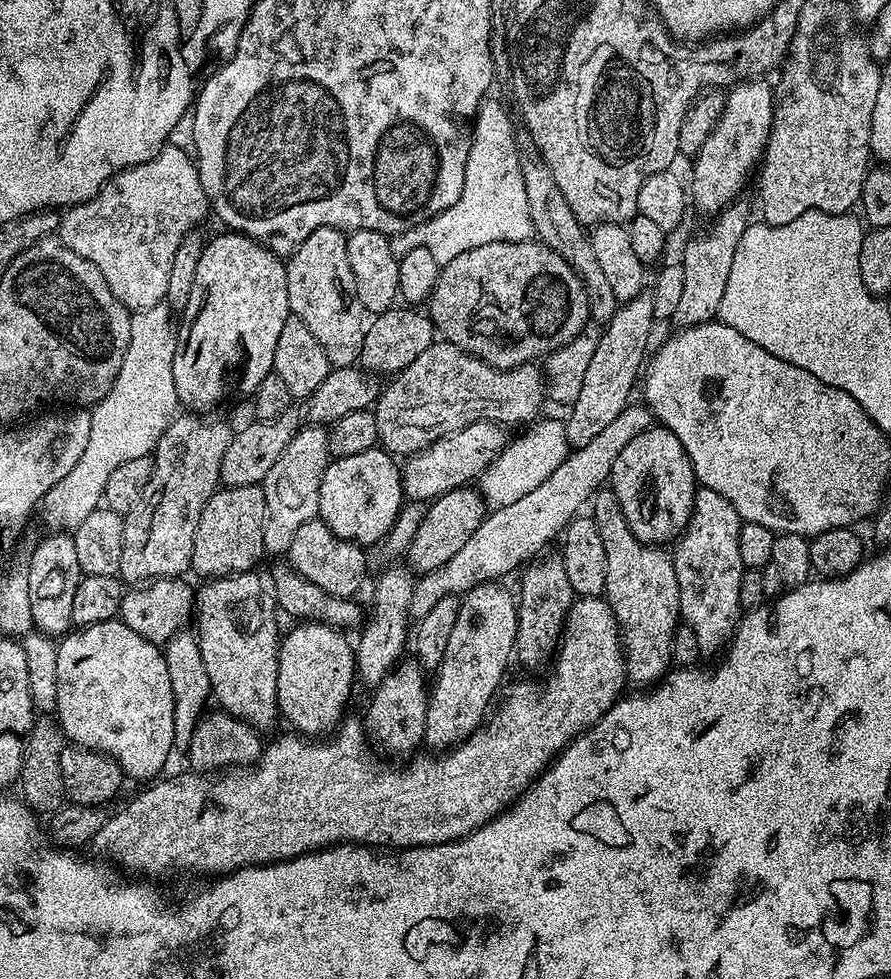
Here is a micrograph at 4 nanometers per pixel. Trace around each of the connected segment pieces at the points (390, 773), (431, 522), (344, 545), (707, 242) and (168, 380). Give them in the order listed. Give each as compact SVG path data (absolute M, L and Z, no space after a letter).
M582 596L573 603L568 612L568 620L564 624L564 637L560 640L560 647L551 665L552 673L545 678L544 684L512 684L507 685L503 693L504 701L495 705L494 711L487 717L475 732L471 732L461 744L445 751L443 754L428 754L432 756L420 756L416 754L407 761L408 768L399 768L399 763L389 762L381 758L374 751L373 745L368 739L363 719L345 718L340 721L338 727L327 737L328 744L320 744L319 739L305 738L300 734L292 736L280 736L272 745L265 747L260 753L260 759L255 764L246 768L226 768L215 774L201 774L191 770L185 770L181 776L168 776L149 783L125 808L118 812L113 811L107 822L94 834L91 847L96 847L100 852L109 852L124 868L129 868L129 873L140 878L152 878L148 876L160 876L171 868L177 868L180 872L201 872L204 878L219 878L227 873L236 872L239 868L251 868L254 864L276 864L280 860L292 860L295 856L305 856L307 852L318 852L321 848L331 848L333 844L363 844L365 846L387 846L392 850L406 848L421 848L431 844L448 844L451 840L463 840L465 836L471 836L472 831L480 828L495 816L500 815L509 806L516 803L540 776L549 764L560 755L560 752L570 741L577 736L593 728L597 722L616 705L621 699L626 688L626 673L624 670L624 646L620 643L620 627L614 618L612 608L607 599L599 596Z
M472 486L455 488L437 496L427 505L425 516L421 520L421 525L418 526L418 532L409 546L406 555L407 567L416 574L438 570L438 566L450 562L450 558L454 558L454 554L458 554L458 550L466 546L470 534L474 534L474 530L478 529L485 515L484 498L476 488L472 489Z
M319 518L302 522L302 526L294 534L294 542L290 542L286 560L294 570L298 570L298 574L310 578L314 586L322 586L326 594L345 598L357 595L355 592L364 580L364 572L369 571L365 549L352 540L338 538L338 534L334 534L334 530L330 530L330 526L326 526Z
M740 198L717 212L709 223L712 225L705 232L700 232L685 242L684 257L679 261L682 266L682 295L678 298L678 310L674 310L672 315L672 320L678 322L677 325L711 324L719 317L722 294L730 278L734 253L738 251L738 242L742 242L742 234L749 223L748 204L744 198Z
M167 303L155 304L135 313L130 326L130 346L122 358L122 370L114 386L97 404L91 405L90 442L82 450L82 458L59 482L54 482L38 505L38 516L52 532L68 532L77 528L88 515L101 507L106 482L122 462L130 458L152 456L162 434L177 415L180 399L174 390L174 350L176 333L173 309Z

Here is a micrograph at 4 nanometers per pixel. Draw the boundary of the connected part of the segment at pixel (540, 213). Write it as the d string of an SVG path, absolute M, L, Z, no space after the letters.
M538 154L525 155L520 162L522 178L526 182L526 202L530 202L530 218L532 219L532 231L538 237L541 244L550 246L573 270L580 275L580 281L584 283L586 298L588 299L588 315L591 323L597 326L608 324L618 307L616 300L616 288L612 276L602 274L602 260L600 253L592 245L589 233L585 225L570 210L570 204L554 182L554 174L550 174L550 168Z

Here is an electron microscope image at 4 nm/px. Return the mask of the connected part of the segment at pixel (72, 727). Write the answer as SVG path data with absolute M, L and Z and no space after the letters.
M118 618L69 631L58 644L58 698L54 716L75 747L111 756L129 781L155 781L165 771L168 755L174 752L174 694L163 651L142 638L142 634L134 634Z

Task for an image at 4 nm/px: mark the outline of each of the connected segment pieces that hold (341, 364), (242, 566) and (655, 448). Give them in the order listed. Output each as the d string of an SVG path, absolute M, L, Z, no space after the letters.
M319 228L287 257L288 311L310 326L332 368L351 368L359 361L364 345L366 313L358 302L354 270L346 258L348 236L339 228Z
M251 484L250 486L238 486L237 488L223 487L211 496L210 502L202 510L194 534L194 549L191 555L192 567L194 572L204 576L202 578L216 579L232 575L240 575L243 572L253 571L260 556L263 557L264 551L264 520L267 516L265 510L265 494L261 485Z
M651 426L632 438L614 461L610 487L618 498L630 530L642 542L657 546L675 541L684 532L694 510L698 481L694 466L678 438L669 428Z

